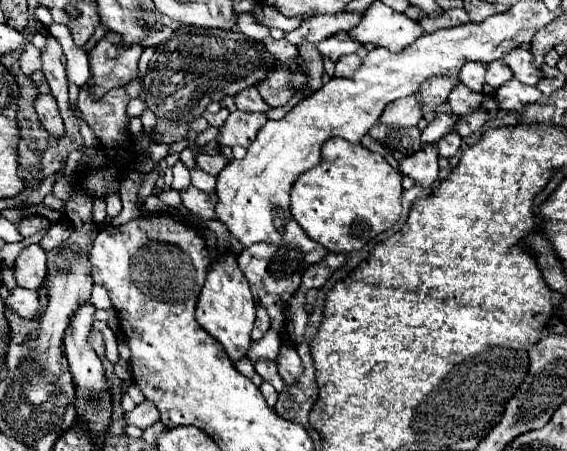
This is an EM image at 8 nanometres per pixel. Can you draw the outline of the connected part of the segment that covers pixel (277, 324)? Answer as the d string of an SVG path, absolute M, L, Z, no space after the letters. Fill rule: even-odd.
M289 221L281 243L269 245L269 243L255 243L253 247L247 247L241 251L241 255L237 257L239 261L239 269L243 271L243 275L247 277L249 285L251 285L251 293L257 305L265 307L271 315L271 327L279 333L285 335L285 317L283 317L283 309L287 307L289 299L295 295L295 291L301 285L301 277L305 273L305 269L313 263L323 261L327 255L327 249L321 247L321 243L309 239L305 235L305 231L295 223Z

